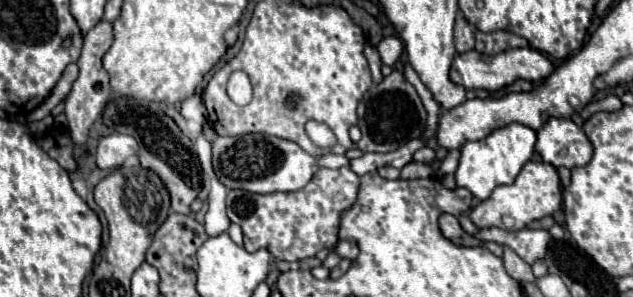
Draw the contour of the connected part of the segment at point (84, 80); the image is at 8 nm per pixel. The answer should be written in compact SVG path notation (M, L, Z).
M99 21L87 35L85 35L85 43L83 43L83 51L81 57L77 61L79 65L79 77L75 79L71 93L65 101L65 115L67 115L67 123L69 123L69 131L75 143L85 143L89 127L93 125L95 119L99 119L107 99L109 99L109 75L101 65L101 59L105 55L105 51L111 47L113 43L113 27L107 21Z

